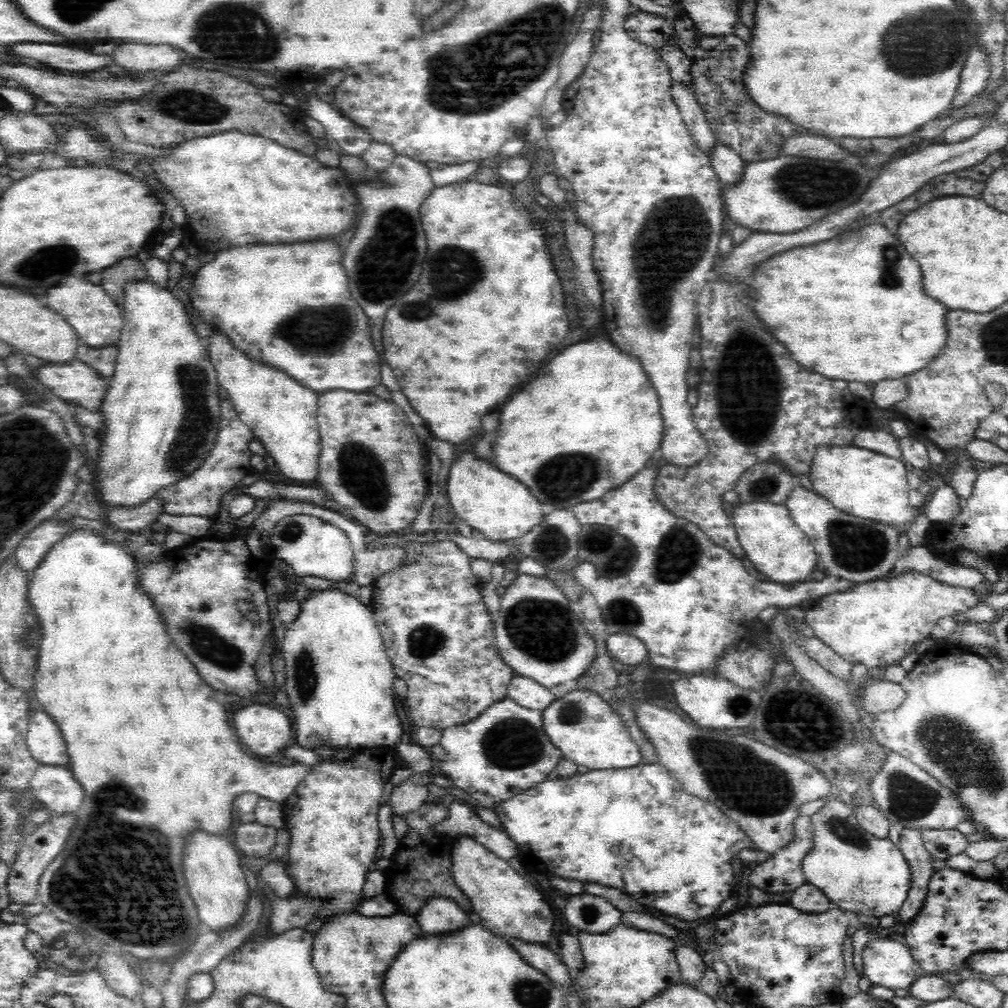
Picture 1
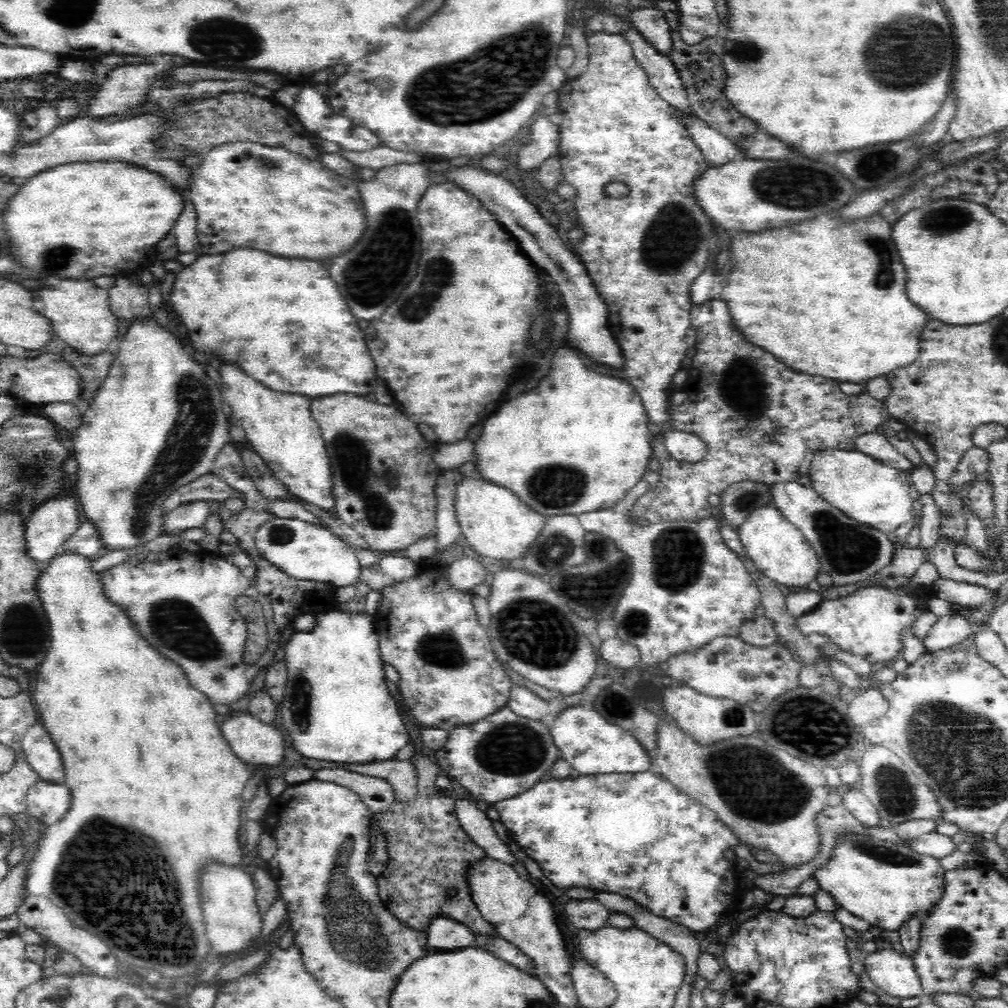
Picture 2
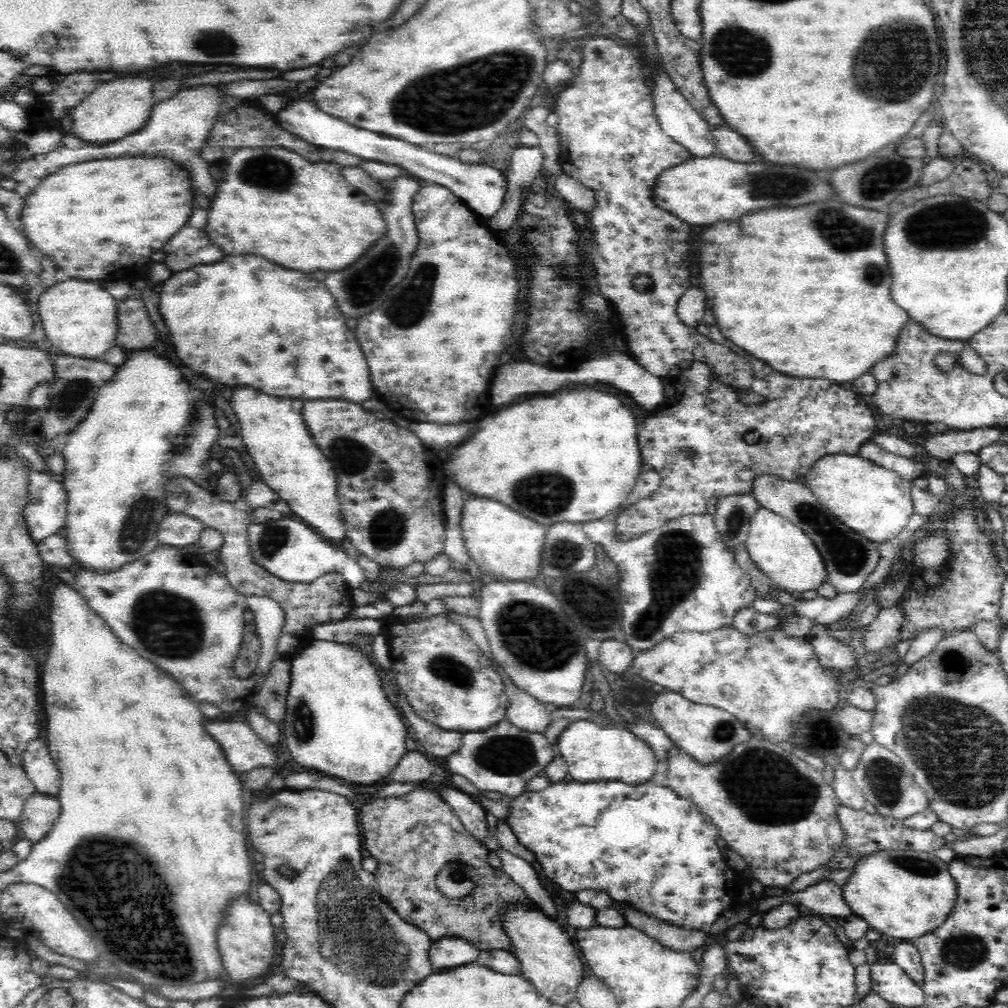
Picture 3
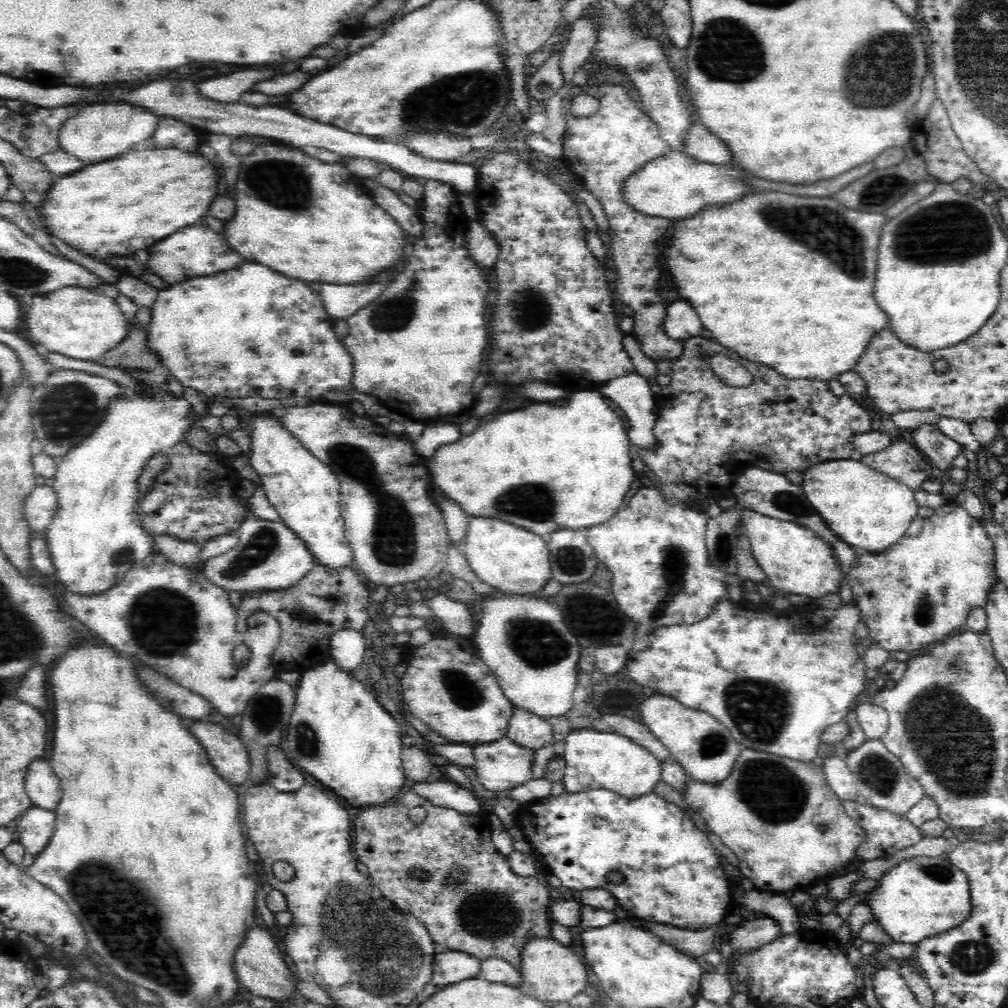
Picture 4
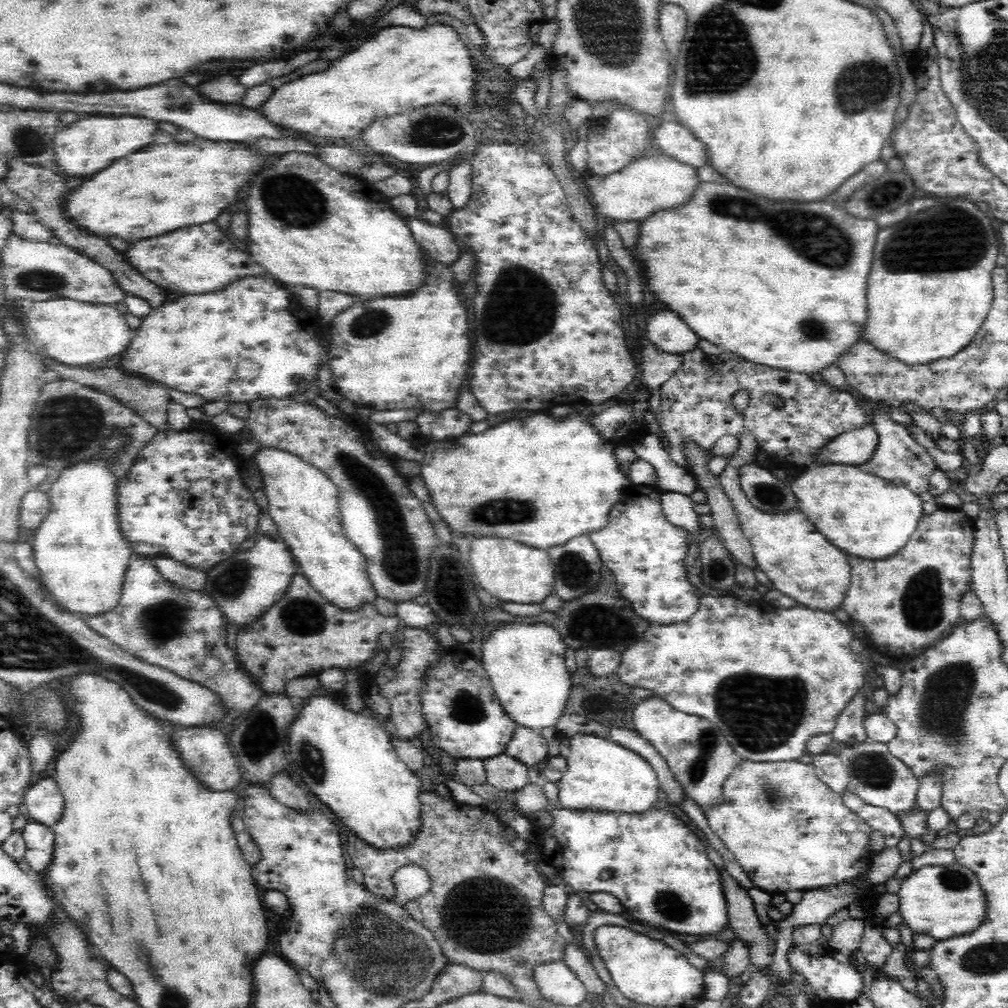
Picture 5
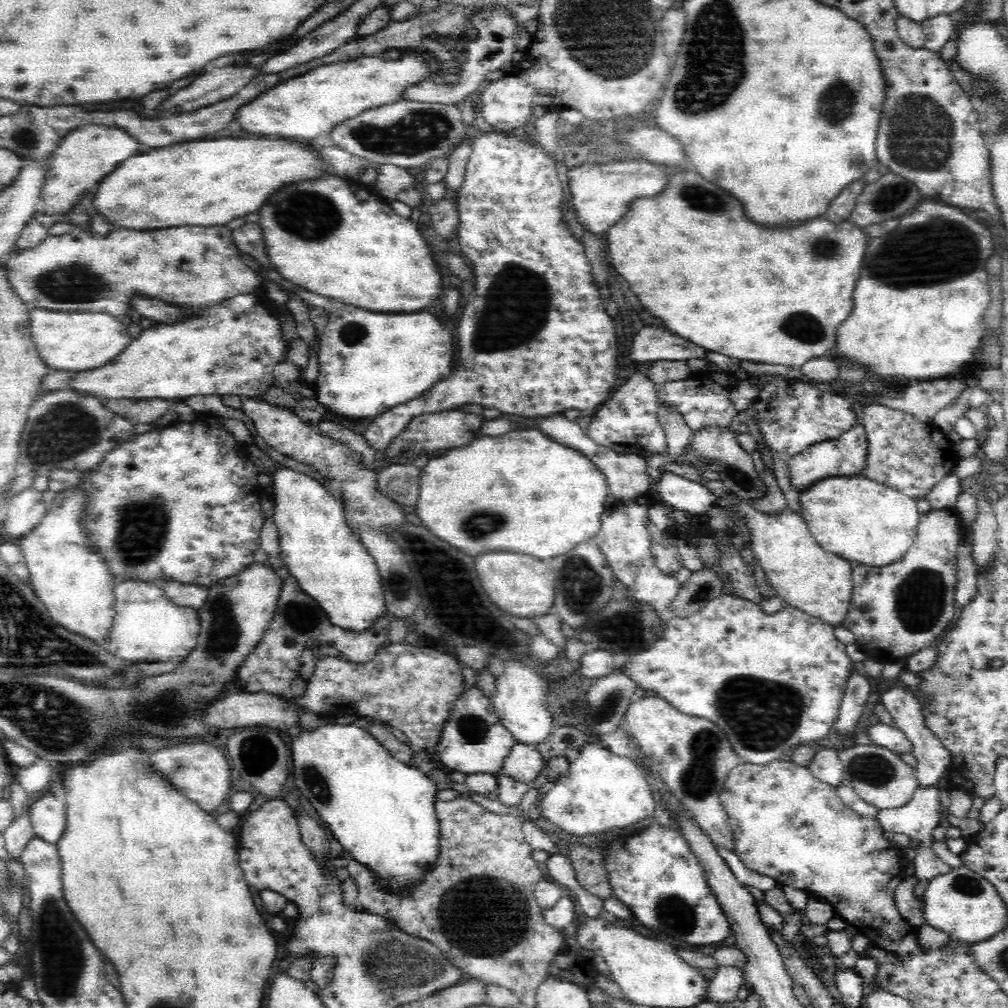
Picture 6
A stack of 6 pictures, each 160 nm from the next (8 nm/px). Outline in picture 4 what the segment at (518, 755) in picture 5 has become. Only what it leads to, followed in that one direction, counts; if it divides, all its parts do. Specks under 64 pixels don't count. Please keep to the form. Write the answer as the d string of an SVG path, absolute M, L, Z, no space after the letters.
M516 708L509 722L507 737L528 750L540 750L553 742L552 726L546 719Z

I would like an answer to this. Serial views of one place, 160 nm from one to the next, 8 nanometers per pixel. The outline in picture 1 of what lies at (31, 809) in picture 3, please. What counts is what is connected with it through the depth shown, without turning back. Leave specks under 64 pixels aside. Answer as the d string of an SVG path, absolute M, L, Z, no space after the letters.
M39 764L30 786L32 795L58 815L74 813L82 806L83 788L69 765Z

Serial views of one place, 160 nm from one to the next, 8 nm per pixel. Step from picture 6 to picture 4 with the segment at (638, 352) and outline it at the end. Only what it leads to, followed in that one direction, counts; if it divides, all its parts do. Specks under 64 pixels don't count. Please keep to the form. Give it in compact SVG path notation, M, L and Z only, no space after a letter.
M678 300L667 308L666 320L664 320L664 331L673 340L685 341L700 335L702 322L696 314L696 310L686 300Z

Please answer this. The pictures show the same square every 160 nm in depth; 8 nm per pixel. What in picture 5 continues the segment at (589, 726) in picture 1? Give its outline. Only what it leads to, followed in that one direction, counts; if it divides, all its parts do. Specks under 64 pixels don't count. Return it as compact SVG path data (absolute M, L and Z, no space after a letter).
M575 734L570 740L567 769L556 783L559 788L556 802L560 809L576 812L646 813L663 798L660 782L652 766L620 743L606 737Z

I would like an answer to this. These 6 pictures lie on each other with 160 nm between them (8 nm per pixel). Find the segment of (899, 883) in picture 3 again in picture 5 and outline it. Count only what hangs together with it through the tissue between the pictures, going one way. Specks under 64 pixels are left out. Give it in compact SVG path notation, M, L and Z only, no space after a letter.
M956 862L948 866L926 865L918 870L910 871L901 878L897 895L900 916L906 926L916 936L925 934L932 936L937 941L976 930L985 921L988 910L988 898L986 898L985 891L982 890L976 873Z

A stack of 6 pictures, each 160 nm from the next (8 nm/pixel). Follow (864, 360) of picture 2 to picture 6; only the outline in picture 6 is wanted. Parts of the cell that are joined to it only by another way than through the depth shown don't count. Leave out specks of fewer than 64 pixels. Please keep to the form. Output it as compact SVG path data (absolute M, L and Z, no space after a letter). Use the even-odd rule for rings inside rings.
M680 171L670 175L666 186L660 194L654 196L642 196L631 203L631 210L624 215L624 220L614 224L606 231L608 238L608 250L610 250L610 262L612 266L626 278L626 282L632 286L634 294L638 296L640 304L648 308L650 314L658 316L666 328L676 332L678 336L684 336L692 340L698 346L704 346L708 351L720 352L732 358L749 360L752 362L765 362L768 364L783 364L784 366L802 366L811 358L830 354L831 347L835 344L835 335L838 326L850 316L854 298L854 286L859 280L862 271L864 254L868 247L867 233L861 226L854 225L849 219L846 222L831 222L824 216L813 218L814 222L794 225L793 229L763 229L762 225L756 225L742 214L742 206L738 206L736 198L730 198L726 190L718 188L718 185L704 179L695 171ZM772 274L778 276L778 280L772 280Z

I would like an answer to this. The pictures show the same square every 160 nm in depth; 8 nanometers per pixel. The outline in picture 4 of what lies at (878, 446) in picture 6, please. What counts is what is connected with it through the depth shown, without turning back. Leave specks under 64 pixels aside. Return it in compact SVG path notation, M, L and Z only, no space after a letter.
M906 436L895 439L886 450L858 456L862 464L903 482L912 490L937 477L928 458Z

